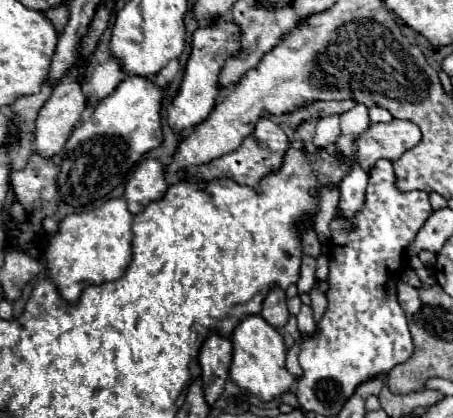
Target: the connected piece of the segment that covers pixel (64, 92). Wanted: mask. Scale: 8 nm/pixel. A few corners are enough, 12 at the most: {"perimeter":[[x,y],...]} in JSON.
{"perimeter":[[76,68],[36,118],[34,152],[60,154],[86,108]]}

